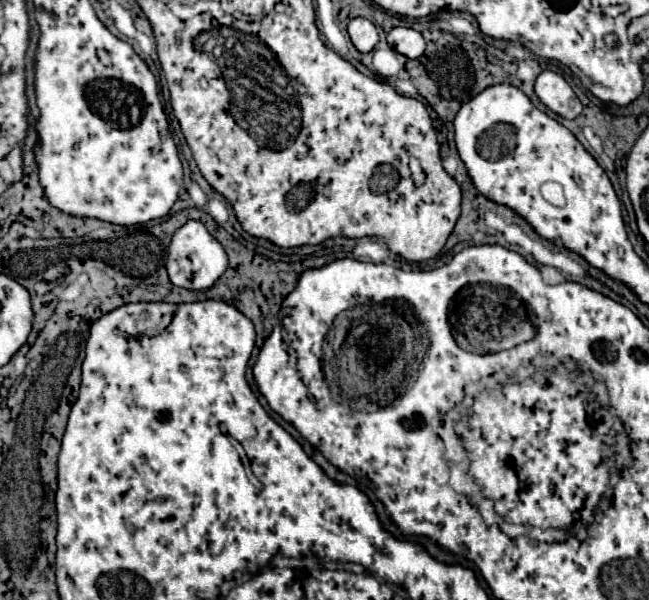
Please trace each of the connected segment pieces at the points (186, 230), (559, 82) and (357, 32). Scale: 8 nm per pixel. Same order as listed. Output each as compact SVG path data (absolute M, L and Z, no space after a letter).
M189 219L171 239L169 257L167 257L167 273L173 285L185 289L209 289L227 269L227 253L221 243L205 229L201 221Z
M541 71L535 83L537 97L557 115L565 119L575 119L581 113L581 101L569 87L569 83L555 71Z
M365 17L351 19L349 25L347 25L347 31L349 31L349 37L351 37L353 45L361 53L369 53L377 45L377 41L379 41L377 27L369 19L365 19Z

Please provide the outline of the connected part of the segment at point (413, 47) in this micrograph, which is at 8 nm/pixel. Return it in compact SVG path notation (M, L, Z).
M393 27L387 33L387 43L399 51L401 55L409 57L409 59L417 59L423 55L425 51L425 39L419 31L411 29L411 27Z

